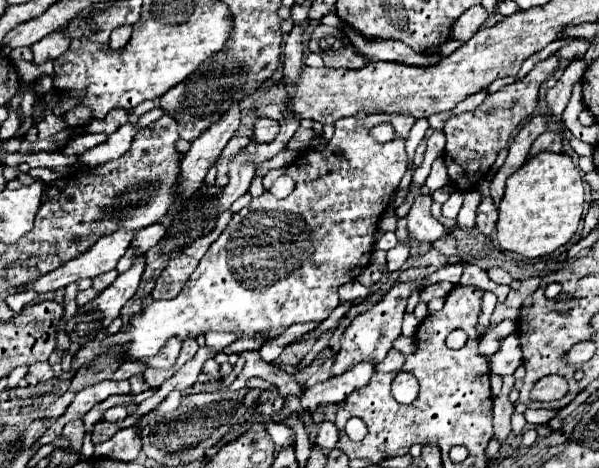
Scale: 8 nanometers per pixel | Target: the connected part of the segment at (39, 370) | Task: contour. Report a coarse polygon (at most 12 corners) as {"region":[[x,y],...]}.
{"region":[[47,361],[33,364],[30,374],[40,382],[54,377]]}

